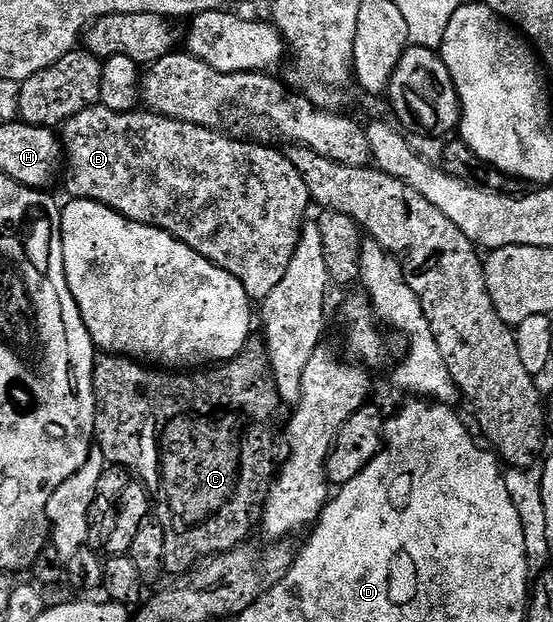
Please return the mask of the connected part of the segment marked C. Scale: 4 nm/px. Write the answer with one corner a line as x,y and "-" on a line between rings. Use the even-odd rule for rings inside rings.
248,349
233,357
222,365
212,366
210,369
199,369
194,373
179,373
174,379
174,374
163,369
150,371
150,366
126,357
110,353
103,353
96,358
93,369
93,385
95,386
95,438
94,442
103,451
103,458
108,464
116,467
133,469
143,478
145,486
151,490
155,498
153,503
154,518
163,527
165,549
163,557
163,570
168,576
178,577
186,575
192,570
193,565
208,557
224,555
226,551
233,551
236,547
244,546
248,541
247,534
256,530
263,513
263,504
267,501
267,492
277,474
277,463
271,460
271,446
275,443
275,414
281,408
279,392
275,390
275,382
271,376
271,368
267,366
267,356
262,350

